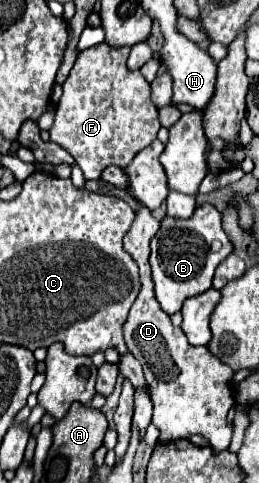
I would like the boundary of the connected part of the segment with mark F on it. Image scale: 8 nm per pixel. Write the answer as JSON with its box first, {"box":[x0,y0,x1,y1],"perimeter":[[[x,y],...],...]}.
{"box":[49,43,161,179],"perimeter":[[[105,43],[85,49],[79,53],[67,81],[63,83],[63,97],[57,105],[57,117],[53,127],[49,129],[51,141],[61,145],[65,151],[69,151],[75,157],[75,163],[83,169],[85,179],[99,179],[101,171],[109,165],[125,167],[129,161],[147,145],[151,145],[157,139],[157,131],[161,129],[161,123],[157,119],[157,107],[151,101],[151,87],[141,77],[139,71],[127,69],[127,57],[129,47],[125,49],[113,49]]]}

